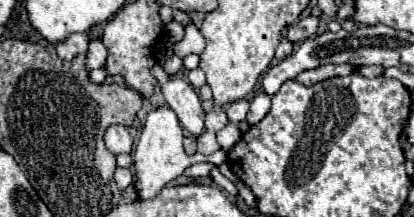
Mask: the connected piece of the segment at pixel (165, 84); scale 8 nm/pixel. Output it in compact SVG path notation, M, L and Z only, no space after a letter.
M155 63L151 67L151 75L157 79L167 105L177 113L181 125L189 133L199 137L203 133L203 115L205 113L201 109L197 91L185 79L177 77L177 75L171 77L169 73L165 73L165 69L159 63Z

